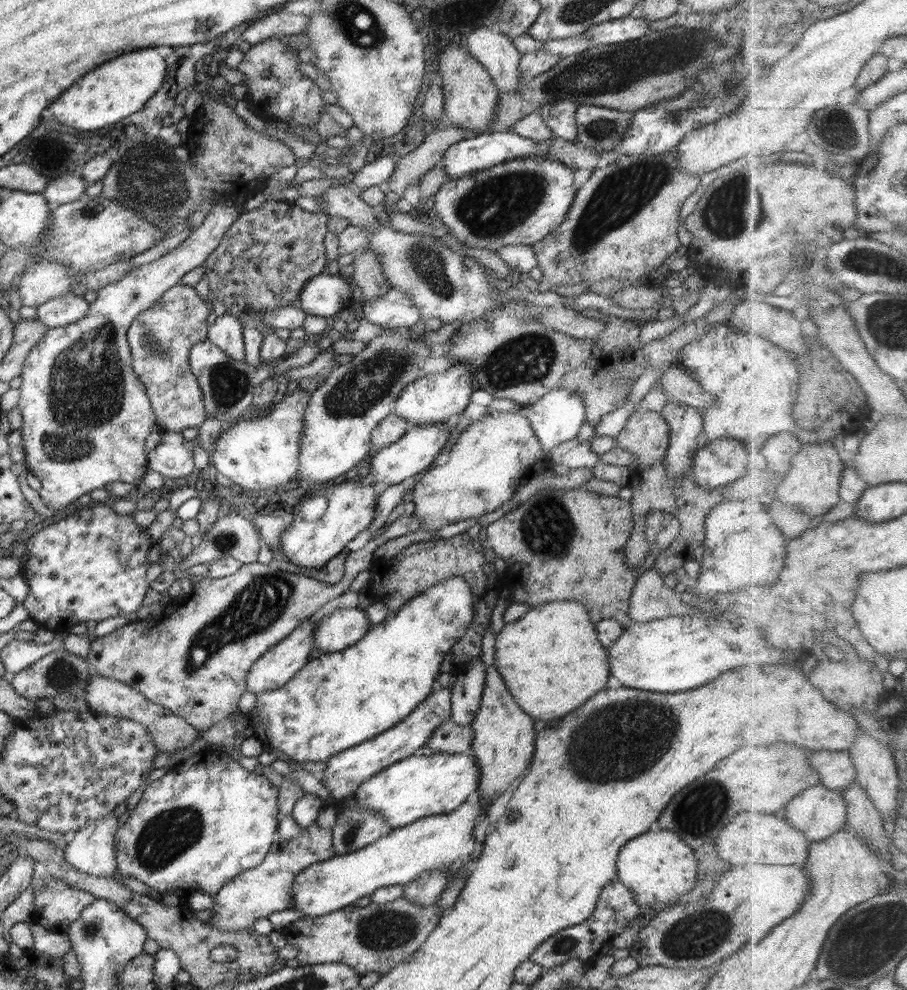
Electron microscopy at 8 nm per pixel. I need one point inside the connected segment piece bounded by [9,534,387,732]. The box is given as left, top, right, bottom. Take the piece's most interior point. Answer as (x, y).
(194, 661)

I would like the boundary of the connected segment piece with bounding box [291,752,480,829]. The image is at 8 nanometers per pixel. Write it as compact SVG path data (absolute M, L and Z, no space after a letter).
M435 752L431 756L422 753L412 754L372 775L356 788L350 798L322 800L313 793L304 793L293 806L291 817L306 828L316 823L320 810L328 805L334 806L338 813L340 809L355 804L379 812L387 820L387 824L396 829L412 824L420 818L448 814L457 810L470 793L477 790L479 778L479 766L470 752L463 754Z

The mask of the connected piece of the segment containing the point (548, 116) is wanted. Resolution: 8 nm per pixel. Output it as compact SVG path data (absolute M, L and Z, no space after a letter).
M562 100L544 104L544 106L538 108L538 113L555 137L572 142L578 138L577 108L577 105L572 103L571 100Z

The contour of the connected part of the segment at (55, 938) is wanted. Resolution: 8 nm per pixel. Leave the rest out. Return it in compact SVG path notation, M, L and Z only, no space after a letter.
M30 922L29 925L35 942L31 949L33 955L63 957L71 949L71 942L66 933L52 932L36 922Z

